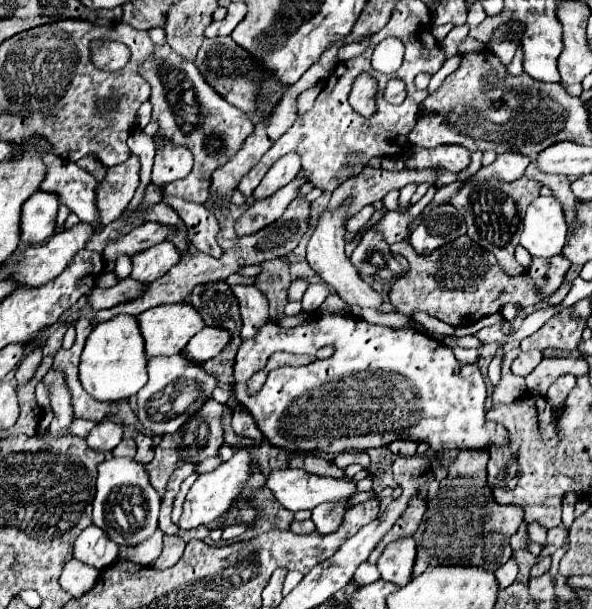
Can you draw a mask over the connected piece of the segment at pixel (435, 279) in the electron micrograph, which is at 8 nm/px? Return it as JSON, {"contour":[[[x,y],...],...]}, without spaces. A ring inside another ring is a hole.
{"contour":[[[467,234],[429,254],[417,254],[403,242],[393,244],[391,250],[409,260],[409,270],[391,286],[389,292],[391,304],[401,314],[427,312],[451,326],[469,326],[487,314],[499,312],[507,302],[527,308],[543,300],[527,274],[505,276],[495,256],[475,244]]]}

